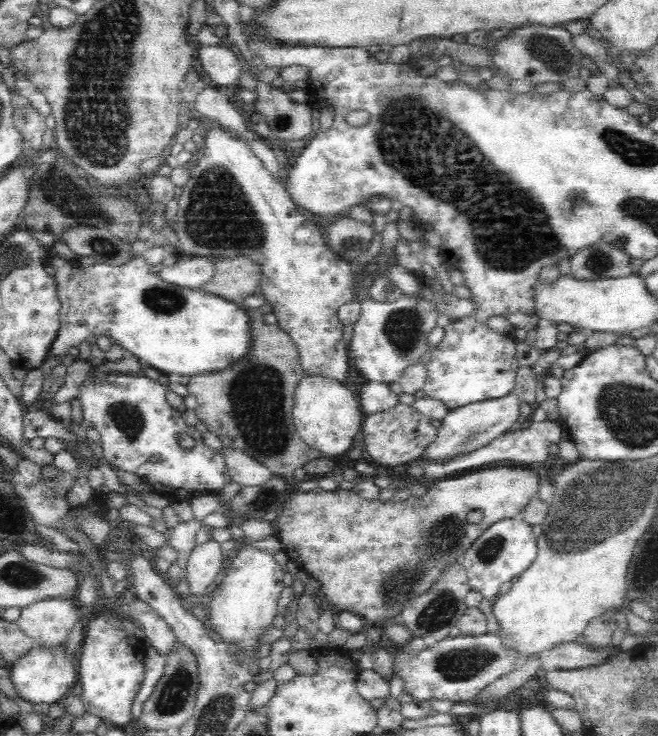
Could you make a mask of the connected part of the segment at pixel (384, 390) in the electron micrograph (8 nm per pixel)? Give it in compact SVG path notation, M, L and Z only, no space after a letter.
M368 380L360 392L361 411L365 416L386 412L399 403L399 396L383 382Z

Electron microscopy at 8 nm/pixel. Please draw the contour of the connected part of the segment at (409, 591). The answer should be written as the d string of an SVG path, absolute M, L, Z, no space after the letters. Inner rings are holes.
M500 466L500 468L490 468L490 470L474 471L461 477L436 480L433 483L427 483L427 488L428 493L421 498L414 498L411 495L401 495L385 503L382 503L378 499L364 500L355 491L345 491L339 488L334 492L324 492L317 487L313 492L291 494L278 511L274 534L280 540L281 550L288 556L288 560L296 562L300 570L322 584L321 592L323 592L323 595L330 602L331 606L336 605L336 608L340 608L340 610L353 612L360 615L364 621L372 623L378 622L378 620L399 617L402 604L408 598L426 592L434 584L434 580L442 574L444 568L450 562L457 560L458 556L464 553L467 548L470 548L472 542L480 536L481 532L484 532L485 528L492 526L492 524L499 520L519 517L529 503L529 500L539 492L539 477L538 473L529 468ZM478 508L484 511L483 520L479 524L472 524L466 521L466 514L470 510L478 510Z

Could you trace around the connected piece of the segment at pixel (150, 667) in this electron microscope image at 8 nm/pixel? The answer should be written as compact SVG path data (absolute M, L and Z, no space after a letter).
M146 646L145 657L145 678L144 684L134 702L134 708L132 708L132 719L137 720L142 716L142 710L144 704L148 702L148 698L152 696L158 682L160 682L160 677L163 675L163 670L165 667L165 655L160 654L154 647Z

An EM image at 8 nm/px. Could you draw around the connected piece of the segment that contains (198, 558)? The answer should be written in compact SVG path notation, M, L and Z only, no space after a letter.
M213 538L201 545L195 545L186 566L185 581L188 583L190 600L204 596L208 586L216 580L224 558L220 543Z

